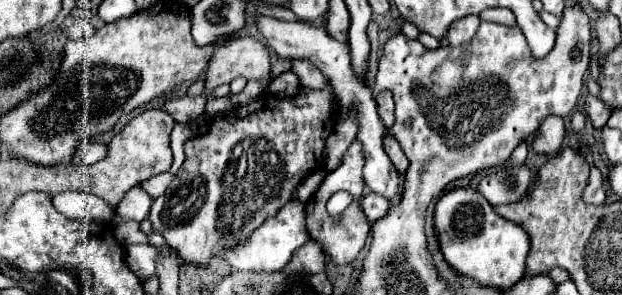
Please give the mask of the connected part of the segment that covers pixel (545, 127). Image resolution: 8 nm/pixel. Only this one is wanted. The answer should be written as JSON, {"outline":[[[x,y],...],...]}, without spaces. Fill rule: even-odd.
{"outline":[[[549,116],[539,126],[535,140],[533,140],[533,148],[538,154],[554,155],[563,148],[563,138],[565,138],[563,118]]]}

